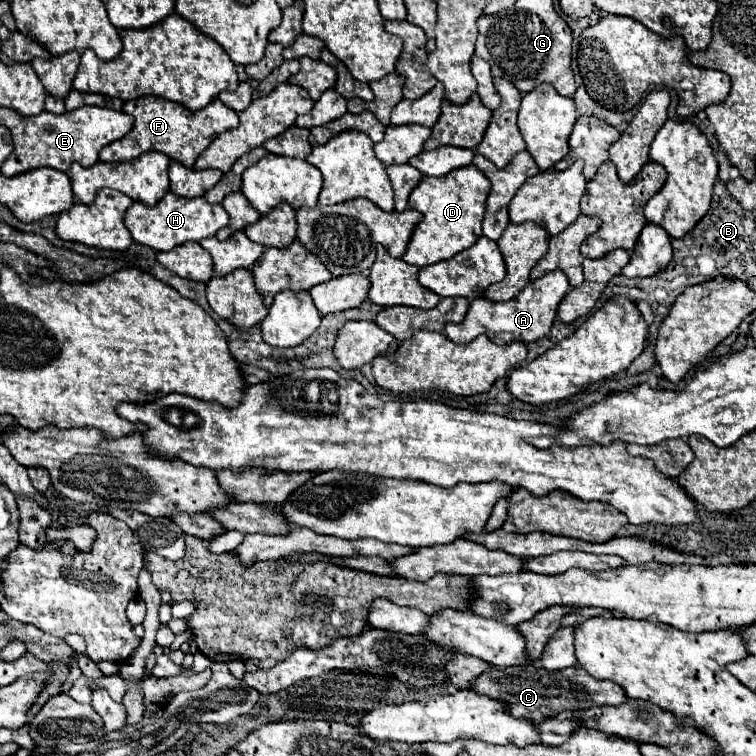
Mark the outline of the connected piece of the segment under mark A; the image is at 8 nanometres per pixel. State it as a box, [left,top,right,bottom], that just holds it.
[444,270,570,344]

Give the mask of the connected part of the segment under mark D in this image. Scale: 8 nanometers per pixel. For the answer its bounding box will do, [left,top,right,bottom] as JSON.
[402,164,490,268]

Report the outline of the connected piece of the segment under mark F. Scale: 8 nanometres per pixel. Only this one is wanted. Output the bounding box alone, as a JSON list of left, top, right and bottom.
[100,96,238,168]

